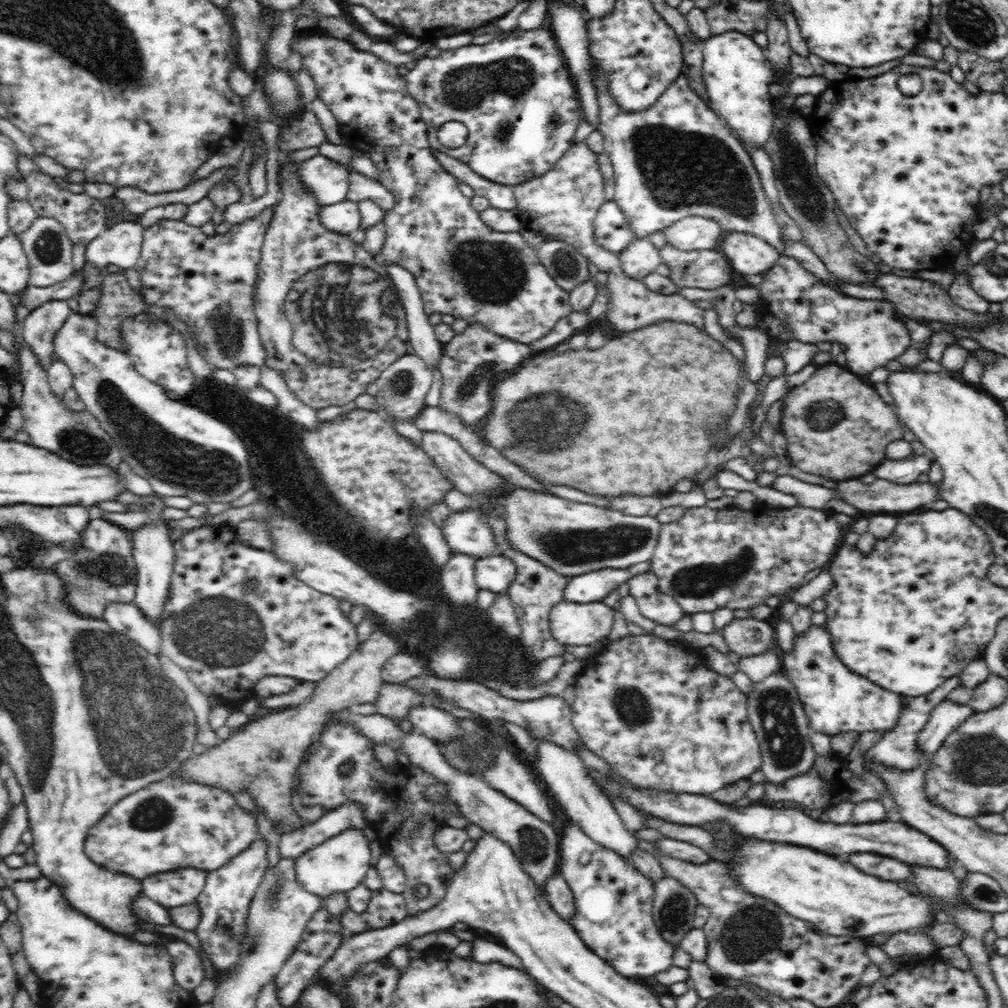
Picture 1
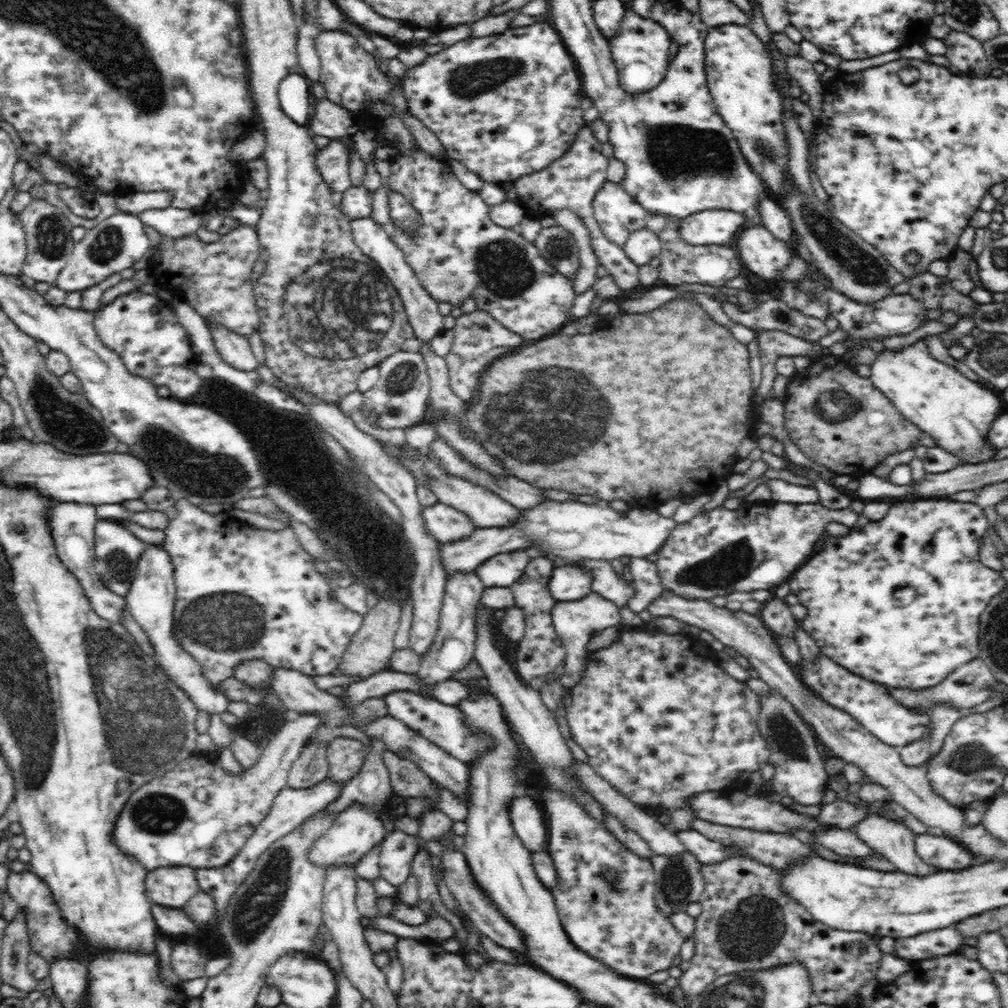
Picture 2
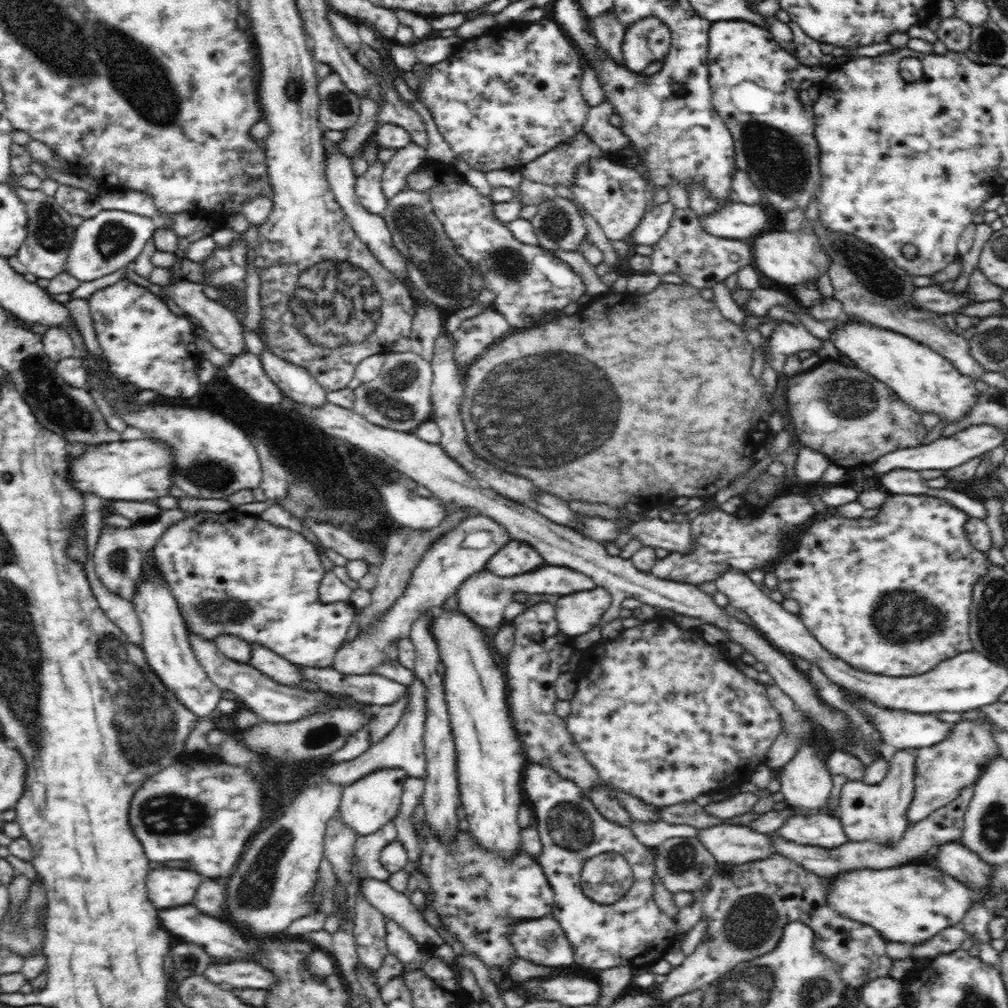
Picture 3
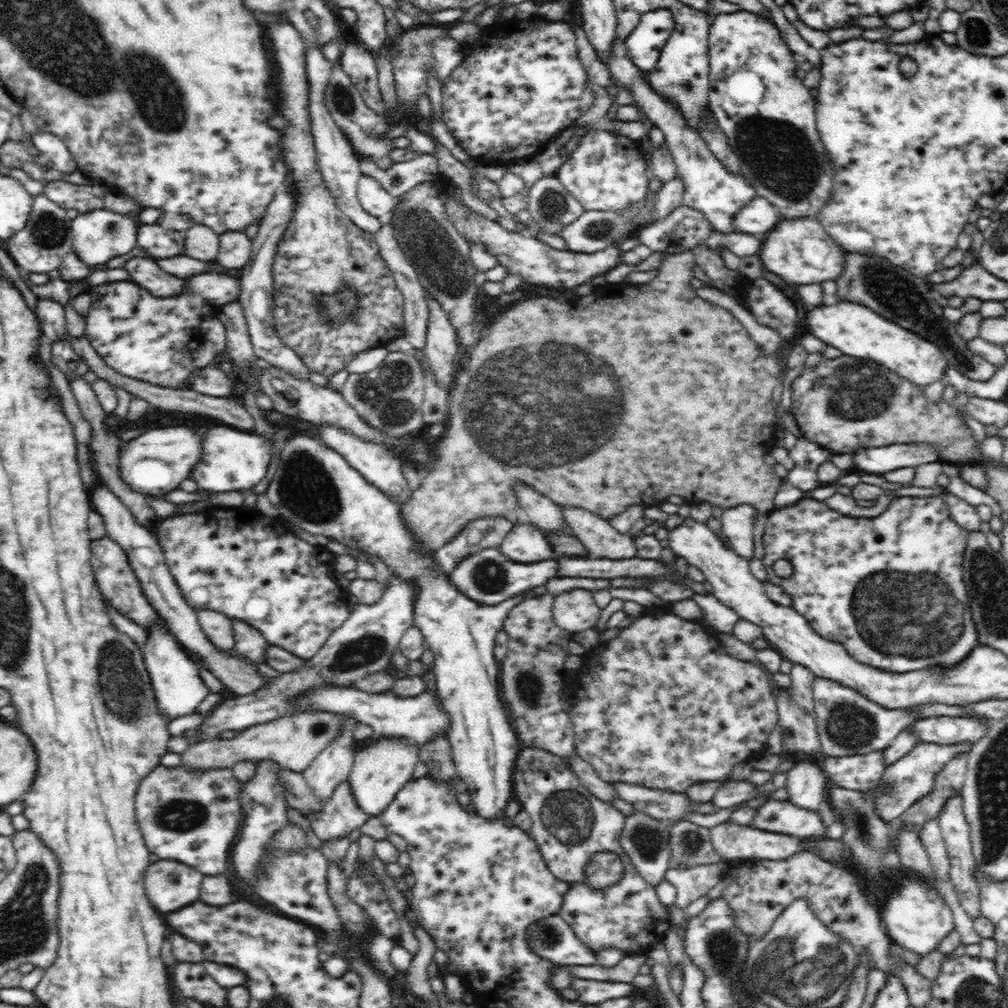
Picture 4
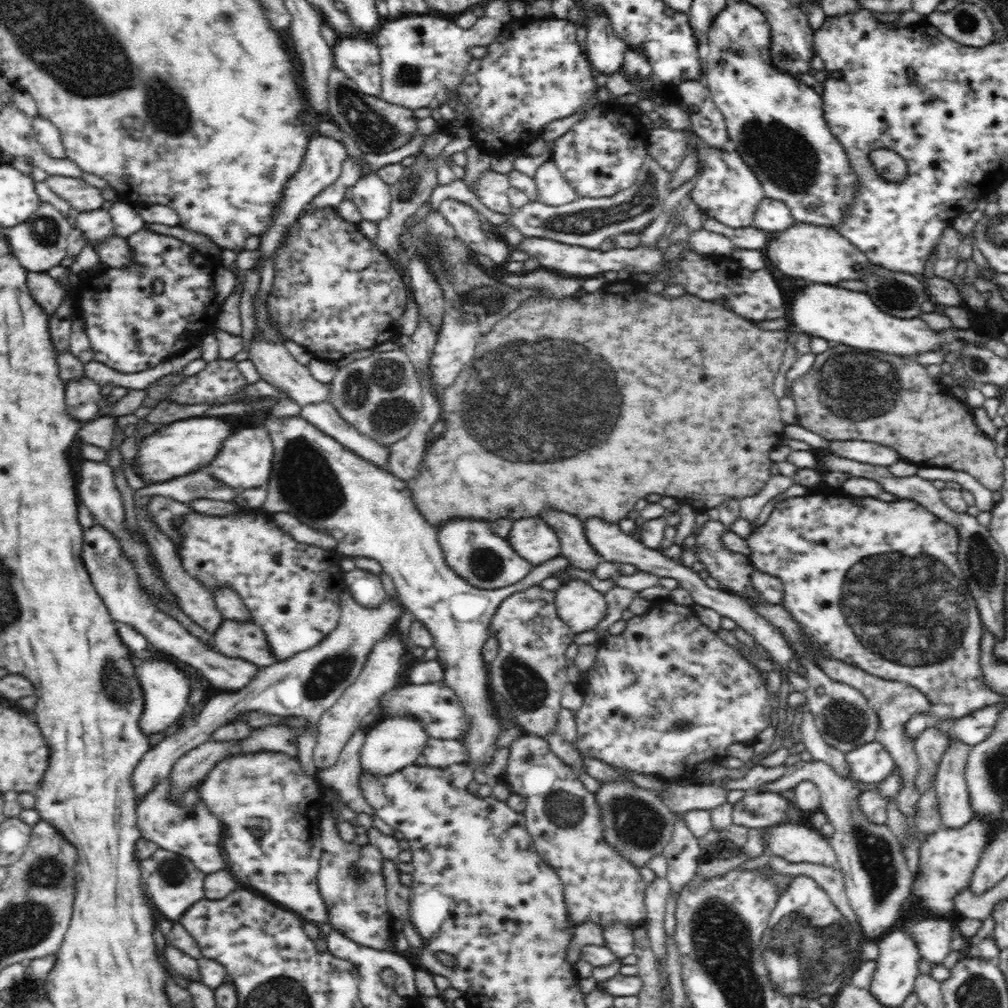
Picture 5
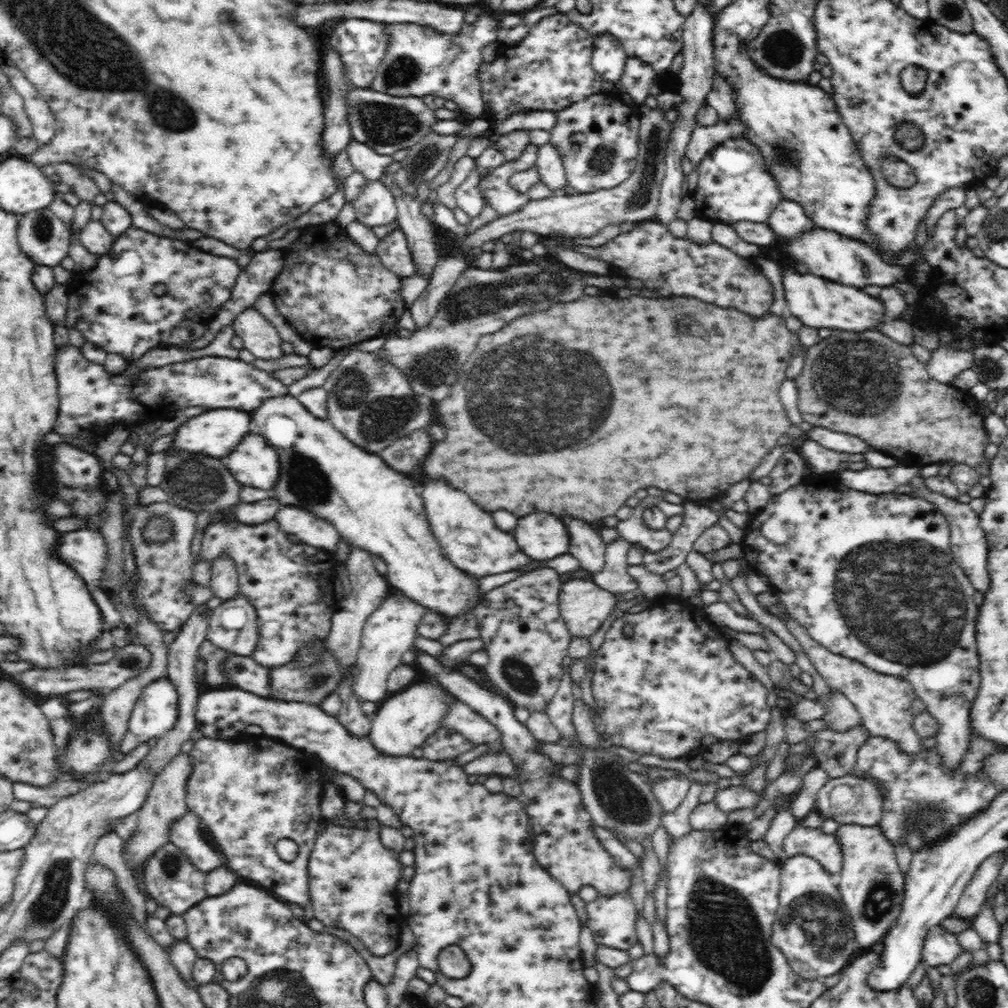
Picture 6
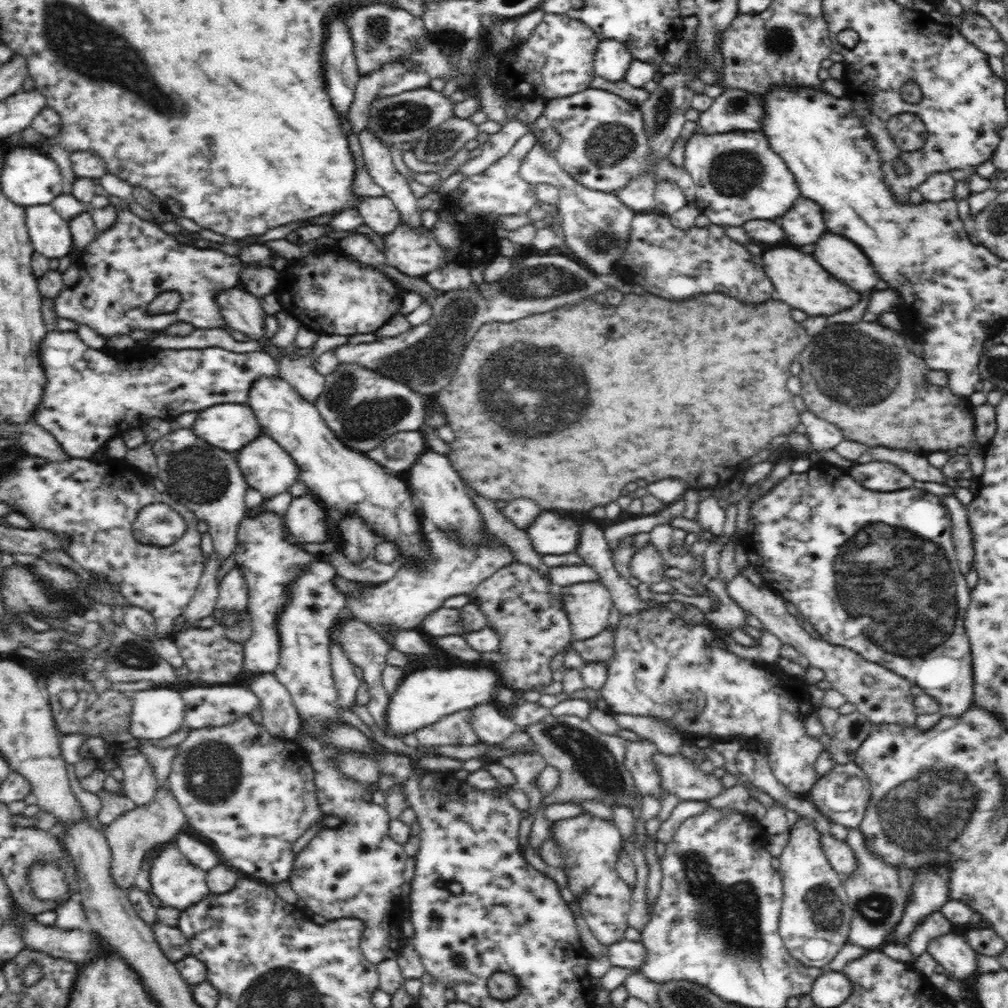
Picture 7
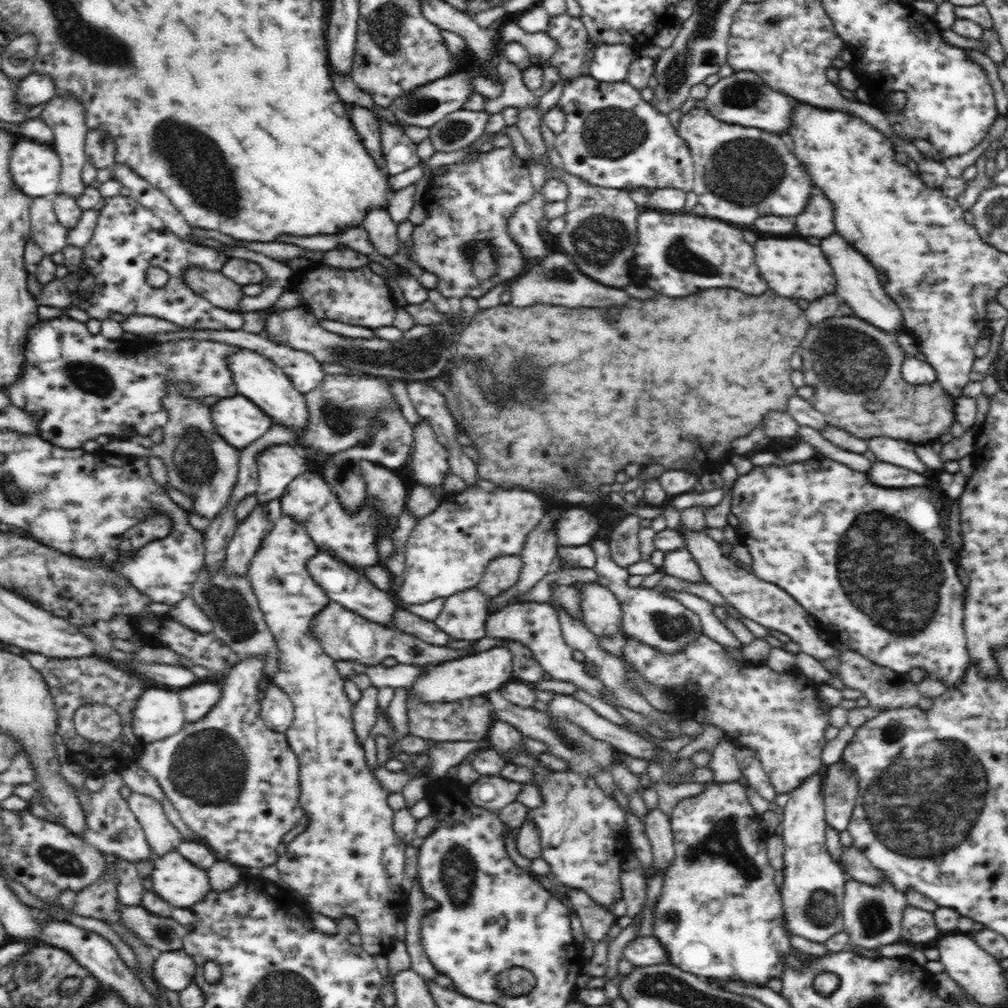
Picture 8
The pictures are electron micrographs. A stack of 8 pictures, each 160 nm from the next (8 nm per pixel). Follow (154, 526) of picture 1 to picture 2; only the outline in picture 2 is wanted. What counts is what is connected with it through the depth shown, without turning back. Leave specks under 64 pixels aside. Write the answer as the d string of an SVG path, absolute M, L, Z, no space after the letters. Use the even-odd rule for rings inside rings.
M148 543L144 554L140 554L140 558L133 567L135 576L125 600L130 615L144 629L152 647L154 647L156 663L160 665L164 674L190 697L198 710L205 710L210 715L226 712L229 704L228 698L220 691L218 686L212 685L204 677L204 674L202 674L203 668L200 664L176 640L173 614L174 602L176 602L175 573L168 552L160 545L155 546Z

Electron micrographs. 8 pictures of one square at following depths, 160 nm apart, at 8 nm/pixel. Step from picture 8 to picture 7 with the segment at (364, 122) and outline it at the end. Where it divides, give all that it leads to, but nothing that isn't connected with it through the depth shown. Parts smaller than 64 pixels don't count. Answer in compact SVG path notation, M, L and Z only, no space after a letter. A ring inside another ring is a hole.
M365 130L358 134L362 147L362 158L368 173L374 182L386 191L386 196L392 200L400 214L402 224L412 228L420 228L422 209L417 197L410 189L409 181L400 175L394 167L390 148L382 141Z

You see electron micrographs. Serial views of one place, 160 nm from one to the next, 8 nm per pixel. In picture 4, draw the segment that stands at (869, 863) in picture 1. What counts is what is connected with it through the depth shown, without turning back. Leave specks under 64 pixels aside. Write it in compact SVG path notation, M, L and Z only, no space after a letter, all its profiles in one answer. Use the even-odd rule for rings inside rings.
M772 798L768 799L767 803L761 807L756 808L756 816L753 819L752 828L766 832L776 832L778 834L786 834L795 836L796 838L827 838L827 827L822 823L820 814L816 811L806 810L792 804L789 800L778 801Z

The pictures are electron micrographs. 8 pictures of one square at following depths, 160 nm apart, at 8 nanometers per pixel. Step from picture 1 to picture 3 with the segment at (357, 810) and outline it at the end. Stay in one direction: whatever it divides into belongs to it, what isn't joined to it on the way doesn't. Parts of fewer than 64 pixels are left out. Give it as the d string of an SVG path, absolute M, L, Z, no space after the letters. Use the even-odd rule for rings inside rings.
M409 690L403 695L402 699L394 702L394 704L388 704L388 706L371 705L371 712L374 716L366 726L371 744L380 742L382 738L388 736L396 728L396 724L400 722L400 718L404 714L408 699L410 699Z

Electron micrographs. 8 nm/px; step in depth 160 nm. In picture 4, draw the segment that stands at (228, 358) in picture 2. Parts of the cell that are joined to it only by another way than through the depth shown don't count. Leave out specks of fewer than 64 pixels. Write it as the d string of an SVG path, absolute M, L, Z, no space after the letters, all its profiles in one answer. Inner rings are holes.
M133 257L123 266L132 281L147 288L157 297L180 296L186 288L186 281L164 272L152 258Z

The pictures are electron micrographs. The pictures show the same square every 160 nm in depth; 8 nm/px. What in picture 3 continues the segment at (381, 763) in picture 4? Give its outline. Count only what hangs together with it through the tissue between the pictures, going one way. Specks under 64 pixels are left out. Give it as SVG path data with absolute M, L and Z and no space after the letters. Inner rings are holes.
M380 768L364 774L356 782L343 788L341 803L337 812L344 825L348 825L356 836L375 834L398 813L403 793L403 784L409 774L401 768Z

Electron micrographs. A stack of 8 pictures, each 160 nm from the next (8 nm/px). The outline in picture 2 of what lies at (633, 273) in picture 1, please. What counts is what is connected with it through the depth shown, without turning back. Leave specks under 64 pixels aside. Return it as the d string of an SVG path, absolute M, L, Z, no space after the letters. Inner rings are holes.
M640 228L630 234L622 247L634 264L642 266L642 264L648 264L652 258L659 256L662 243L659 235L648 228Z

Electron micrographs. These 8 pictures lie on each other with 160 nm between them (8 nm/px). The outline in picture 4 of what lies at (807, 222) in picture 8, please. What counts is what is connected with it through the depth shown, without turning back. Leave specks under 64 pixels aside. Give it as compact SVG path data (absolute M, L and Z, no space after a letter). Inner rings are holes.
M756 197L735 214L735 230L748 234L766 234L782 220L782 215L768 200Z

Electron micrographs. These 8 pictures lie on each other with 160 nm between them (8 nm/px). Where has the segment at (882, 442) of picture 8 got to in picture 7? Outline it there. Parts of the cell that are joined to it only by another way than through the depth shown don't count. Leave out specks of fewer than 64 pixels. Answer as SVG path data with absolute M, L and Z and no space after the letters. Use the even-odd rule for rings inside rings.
M878 446L878 448L870 448L870 454L872 454L874 460L884 460L884 462L892 462L892 464L900 466L914 480L920 480L920 482L937 482L938 484L950 482L941 469L932 466L927 458L916 456L912 452L892 450L892 448Z

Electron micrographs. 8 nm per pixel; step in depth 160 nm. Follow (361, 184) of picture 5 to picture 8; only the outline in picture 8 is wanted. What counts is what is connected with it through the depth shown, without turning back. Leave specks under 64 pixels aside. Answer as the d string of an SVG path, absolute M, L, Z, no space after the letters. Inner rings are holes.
M372 208L368 214L364 215L362 225L368 231L369 239L375 249L381 255L389 258L398 252L397 224L392 220L387 209Z

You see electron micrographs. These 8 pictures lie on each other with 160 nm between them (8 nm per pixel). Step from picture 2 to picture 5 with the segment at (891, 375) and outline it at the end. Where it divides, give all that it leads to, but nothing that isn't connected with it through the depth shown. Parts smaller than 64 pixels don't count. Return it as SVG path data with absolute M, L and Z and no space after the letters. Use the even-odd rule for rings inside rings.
M810 284L804 290L798 290L796 298L793 298L791 310L791 324L801 333L807 333L812 337L820 337L830 342L831 344L842 344L850 346L852 349L862 350L878 350L886 354L895 354L904 358L914 358L916 354L926 354L926 352L942 350L943 347L962 339L968 344L978 347L987 347L986 342L992 340L982 336L977 330L972 327L968 329L949 328L945 331L935 332L920 318L896 318L891 314L886 314L880 310L873 302L870 296L861 291L844 290L844 288L836 288L828 284Z

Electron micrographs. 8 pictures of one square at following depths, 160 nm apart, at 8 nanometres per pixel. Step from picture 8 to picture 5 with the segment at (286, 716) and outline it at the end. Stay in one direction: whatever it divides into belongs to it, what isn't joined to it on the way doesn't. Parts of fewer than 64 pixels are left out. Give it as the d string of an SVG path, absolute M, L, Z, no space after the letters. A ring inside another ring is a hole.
M94 524L84 530L82 559L85 570L89 573L89 578L104 605L108 608L112 619L117 623L133 626L147 638L151 649L163 651L186 662L196 668L210 685L226 688L228 692L246 688L249 682L252 682L252 678L258 674L260 665L252 664L241 658L232 658L209 648L198 637L194 637L184 629L178 620L161 612L140 585L134 566L121 550L114 535L102 526Z

